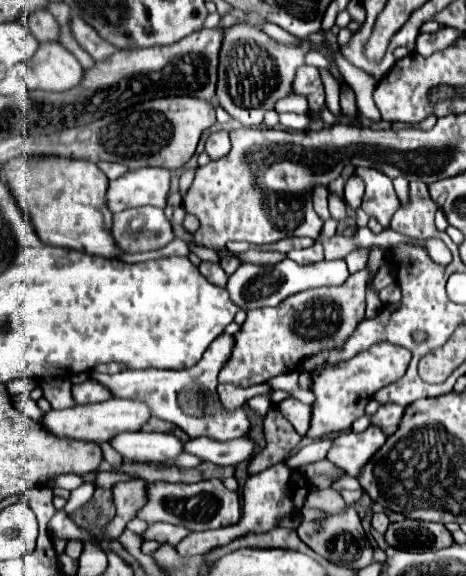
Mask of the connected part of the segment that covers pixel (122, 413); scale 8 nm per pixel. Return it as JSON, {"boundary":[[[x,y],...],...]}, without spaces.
{"boundary":[[[110,398],[98,404],[82,404],[62,412],[50,410],[44,414],[42,426],[52,430],[56,436],[68,436],[76,440],[90,440],[90,442],[110,442],[120,432],[138,432],[142,426],[152,418],[152,412],[146,402],[132,400],[132,398]]]}

